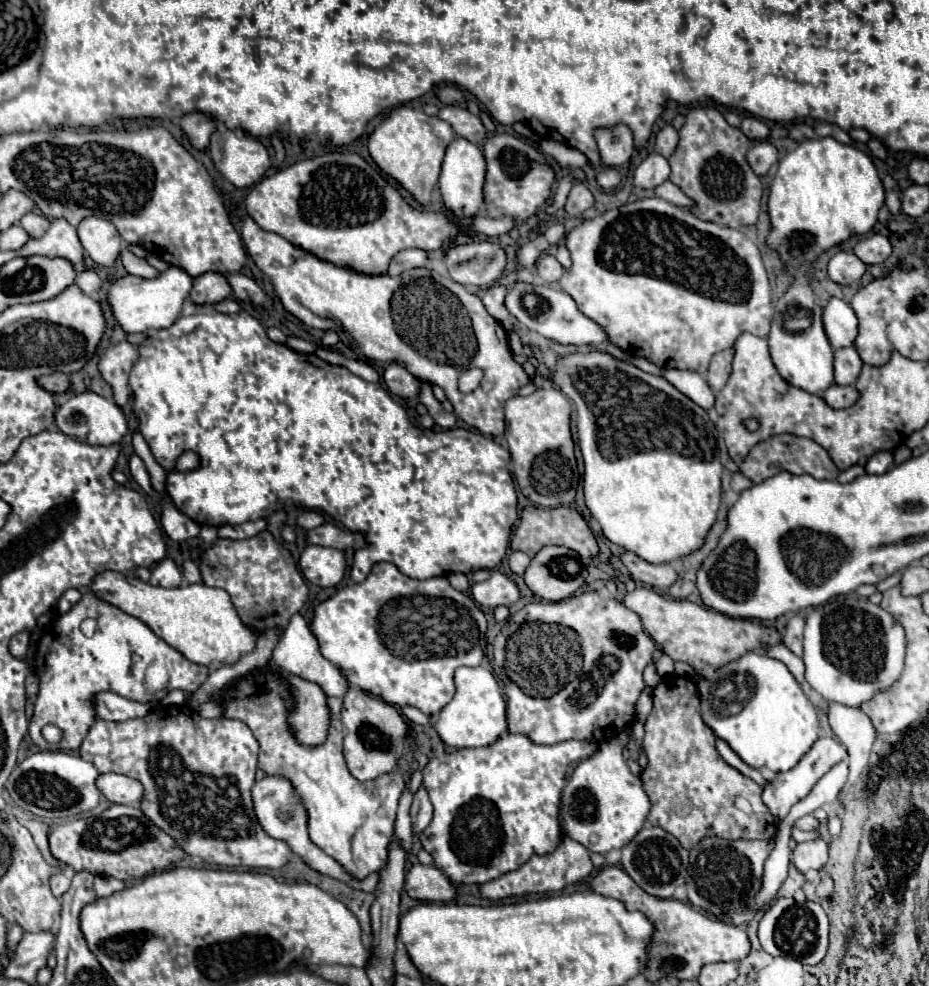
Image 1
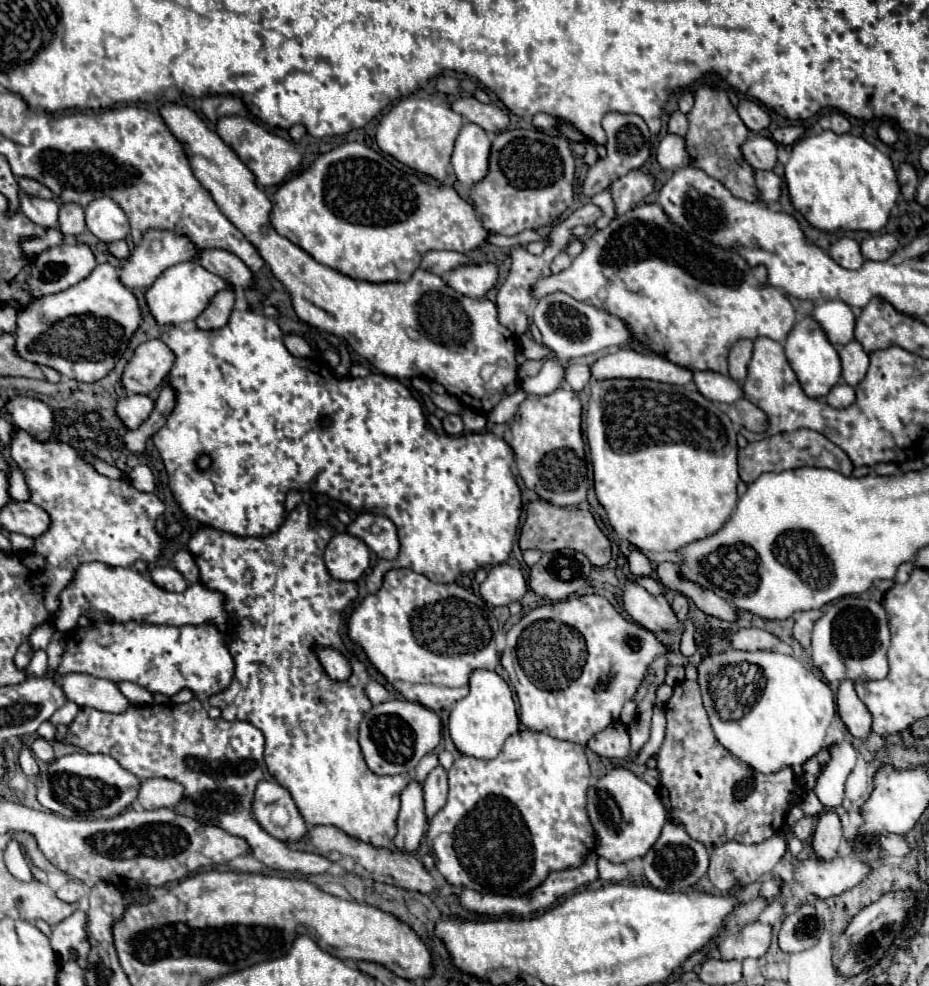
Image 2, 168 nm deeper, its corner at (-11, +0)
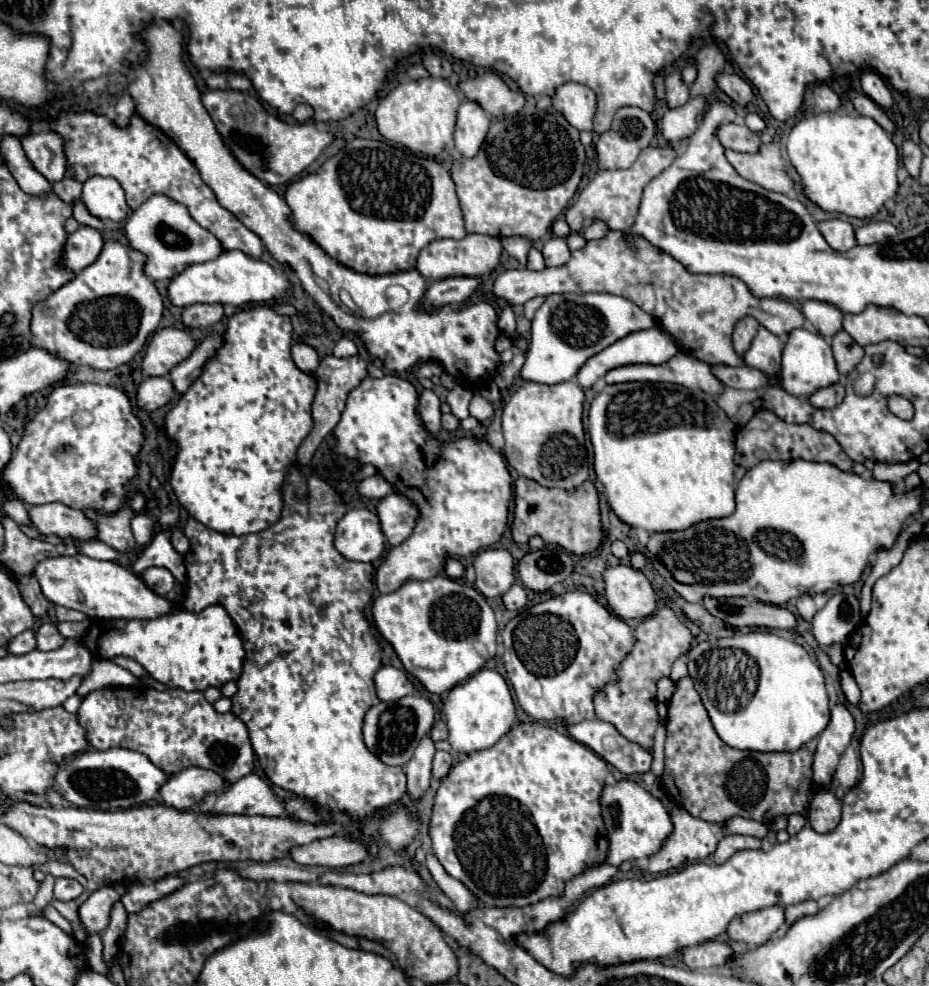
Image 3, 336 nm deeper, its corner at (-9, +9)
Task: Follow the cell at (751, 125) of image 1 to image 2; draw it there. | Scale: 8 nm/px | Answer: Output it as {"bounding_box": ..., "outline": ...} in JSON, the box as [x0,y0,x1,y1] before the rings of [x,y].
{"bounding_box":[737,100,769,132],"outline":[[[739,100],[737,104],[737,112],[739,112],[739,118],[743,120],[743,124],[753,130],[753,132],[759,132],[759,130],[765,130],[769,126],[769,116],[767,112],[753,100]]]}

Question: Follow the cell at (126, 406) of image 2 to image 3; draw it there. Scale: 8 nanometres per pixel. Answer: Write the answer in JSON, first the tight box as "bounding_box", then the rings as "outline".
{"bounding_box":[137,377,175,411],"outline":[[[149,377],[137,389],[137,407],[141,411],[155,411],[175,397],[173,385],[167,377]]]}

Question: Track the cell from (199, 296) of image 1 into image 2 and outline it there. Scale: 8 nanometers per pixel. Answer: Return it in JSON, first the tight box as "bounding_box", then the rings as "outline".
{"bounding_box":[197,290,235,330],"outline":[[[223,290],[215,294],[215,298],[211,300],[211,306],[203,310],[203,314],[197,318],[197,328],[201,330],[223,328],[231,316],[233,304],[235,304],[235,294],[231,294],[231,290]]]}

